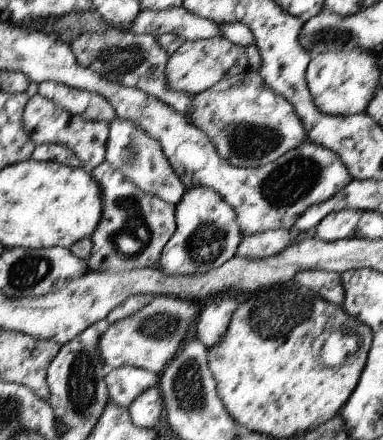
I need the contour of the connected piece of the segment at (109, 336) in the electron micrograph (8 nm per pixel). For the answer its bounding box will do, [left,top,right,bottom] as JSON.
[97,295,197,374]

